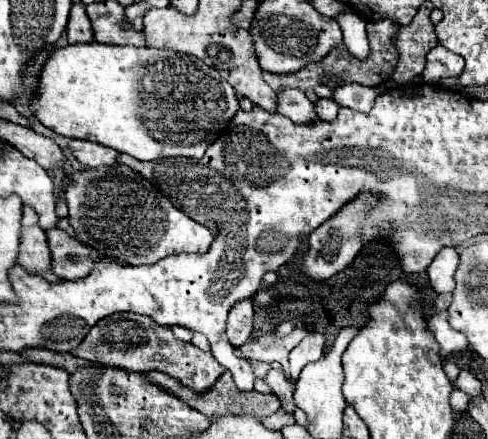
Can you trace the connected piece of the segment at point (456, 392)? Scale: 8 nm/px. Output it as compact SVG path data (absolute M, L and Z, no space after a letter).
M454 387L452 389L452 395L450 395L450 405L452 405L452 409L454 411L464 411L466 407L468 407L468 401L470 401L472 397L468 395L468 393L464 393L464 391L460 391L458 387Z

